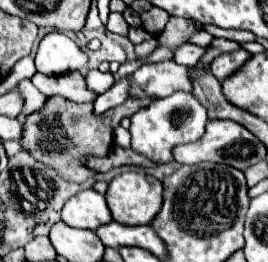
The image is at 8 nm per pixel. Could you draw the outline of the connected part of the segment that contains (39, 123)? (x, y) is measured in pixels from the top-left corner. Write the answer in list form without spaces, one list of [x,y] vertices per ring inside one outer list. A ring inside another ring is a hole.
[[[148,96],[134,98],[134,100],[128,98],[120,106],[112,108],[104,114],[94,114],[94,104],[76,104],[76,102],[70,102],[64,98],[64,106],[62,106],[62,102],[58,102],[58,100],[60,98],[54,98],[54,102],[52,102],[52,98],[50,98],[46,110],[38,110],[38,112],[32,112],[30,116],[26,116],[24,130],[22,130],[22,148],[36,162],[54,168],[64,180],[76,182],[76,184],[96,176],[96,170],[90,170],[84,164],[84,158],[88,158],[88,156],[106,158],[114,144],[114,128],[120,126],[123,118],[131,117],[140,108],[154,102],[154,98],[148,98]]]

